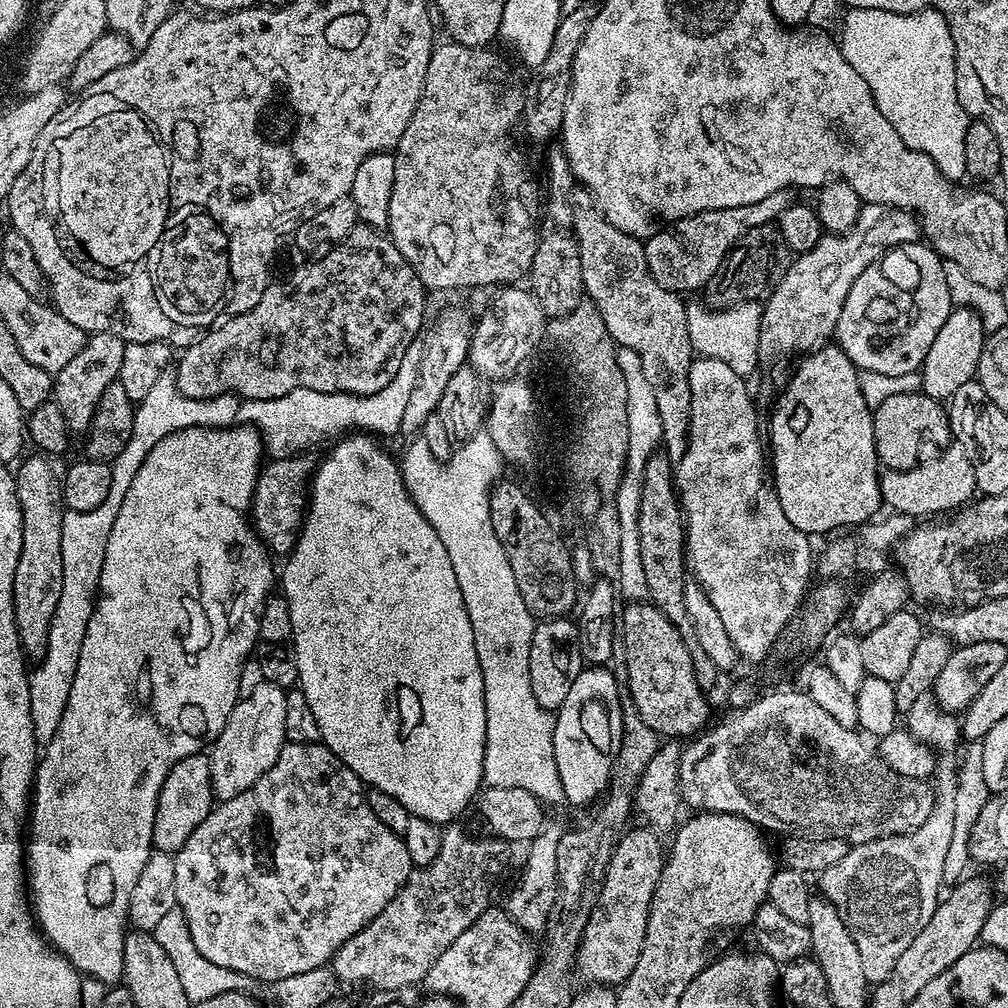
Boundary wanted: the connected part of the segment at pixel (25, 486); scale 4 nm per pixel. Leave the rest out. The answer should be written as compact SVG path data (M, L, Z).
M25 455L19 461L20 469L15 469L14 472L16 493L22 510L22 554L14 570L14 618L20 647L23 648L25 657L32 662L40 661L46 654L50 618L54 618L58 597L62 595L62 518L66 511L62 499L62 484L58 479L58 472L52 469L53 461L47 455L35 455Z

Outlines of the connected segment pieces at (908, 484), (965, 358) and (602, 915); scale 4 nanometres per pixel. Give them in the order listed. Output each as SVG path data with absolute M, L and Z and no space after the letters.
M959 442L949 443L939 454L925 459L910 470L884 470L880 474L881 501L887 507L889 504L888 508L893 513L915 518L936 518L939 512L951 513L963 509L976 495L974 466L970 466L970 458L966 458L966 450L962 450Z
M953 307L946 322L942 322L942 330L938 330L938 338L934 338L934 346L930 346L924 363L918 369L924 395L947 402L961 386L973 380L978 370L978 358L982 358L985 339L986 333L979 314L970 308Z
M635 826L629 827L625 831L624 835L621 836L620 841L616 843L616 849L614 854L610 858L610 866L606 870L606 878L604 879L604 885L602 890L598 894L598 902L594 906L594 910L590 914L590 922L586 922L586 930L582 934L582 942L580 943L580 949L576 955L576 967L575 971L587 982L589 985L609 985L619 986L624 983L626 978L630 978L630 970L634 970L634 966L638 966L638 958L642 954L642 938L646 938L646 922L648 921L648 915L650 914L650 906L652 905L652 899L654 898L654 890L658 886L660 881L660 875L664 869L664 857L666 855L665 845L660 845L660 840L655 831L647 826Z

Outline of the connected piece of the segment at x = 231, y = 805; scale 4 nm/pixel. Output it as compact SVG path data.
M322 742L315 744L285 743L278 754L278 762L250 786L250 790L242 790L238 798L221 800L213 807L209 816L202 818L202 826L186 838L186 846L174 853L174 894L176 906L182 910L186 918L186 926L190 930L190 938L194 938L194 946L202 958L214 962L214 966L226 966L226 970L234 970L248 977L249 981L268 980L275 982L294 978L294 974L306 974L306 970L325 967L333 959L337 950L354 935L358 934L402 890L414 869L410 853L406 850L403 836L394 834L394 830L386 830L378 818L374 818L374 810L370 810L368 793L364 781L359 780L339 758Z

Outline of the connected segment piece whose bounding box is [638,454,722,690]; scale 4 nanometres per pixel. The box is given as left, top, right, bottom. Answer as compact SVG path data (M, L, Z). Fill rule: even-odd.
M663 454L651 456L646 462L642 486L642 502L638 504L638 546L642 554L642 566L646 573L646 590L648 600L682 634L682 642L686 642L686 650L690 650L690 662L694 662L694 678L698 678L698 686L711 690L716 679L722 676L721 669L714 666L714 661L704 652L703 647L694 635L694 622L686 610L686 533L684 531L684 509L680 507L680 497L676 491L674 466Z

